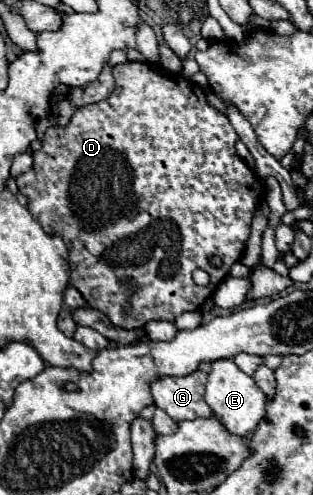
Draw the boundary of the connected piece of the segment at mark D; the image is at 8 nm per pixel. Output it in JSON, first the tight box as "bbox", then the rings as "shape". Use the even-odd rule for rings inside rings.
{"bbox":[17,61,261,331],"shape":[[[129,61],[125,65],[115,65],[113,77],[115,77],[115,91],[107,99],[77,109],[65,127],[49,127],[45,131],[43,147],[33,153],[33,159],[35,159],[33,169],[19,175],[17,185],[19,185],[19,191],[27,197],[27,209],[39,221],[39,225],[47,233],[59,235],[65,241],[65,245],[69,249],[69,265],[71,265],[69,283],[83,295],[83,299],[87,299],[87,305],[91,309],[105,313],[113,325],[131,331],[135,327],[143,327],[149,321],[175,321],[181,313],[199,309],[201,303],[215,291],[215,287],[229,273],[231,265],[243,257],[243,251],[245,251],[245,245],[247,245],[247,239],[251,233],[253,211],[255,211],[255,205],[257,205],[259,193],[261,193],[261,181],[245,165],[245,161],[237,155],[237,151],[235,151],[237,133],[233,131],[229,119],[225,115],[217,113],[207,103],[205,91],[197,83],[193,83],[191,79],[185,79],[177,73],[171,73],[157,63],[147,63],[147,61],[141,61],[141,63]],[[213,255],[221,259],[219,267],[215,267],[209,261]],[[195,269],[203,269],[209,273],[209,277],[211,277],[209,285],[201,287],[193,281],[191,275]],[[125,301],[129,301],[133,307],[133,311],[129,315],[121,313],[121,303],[125,303]]]}

